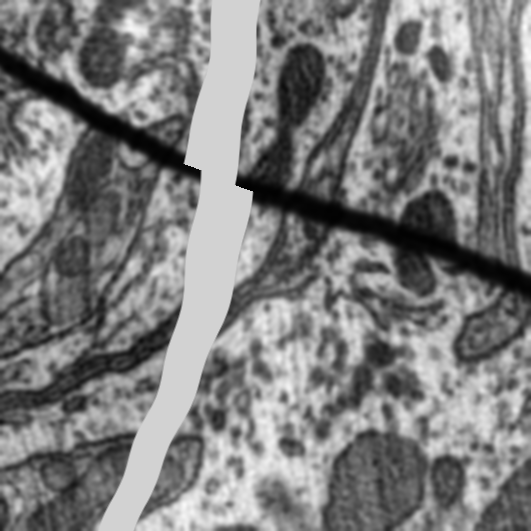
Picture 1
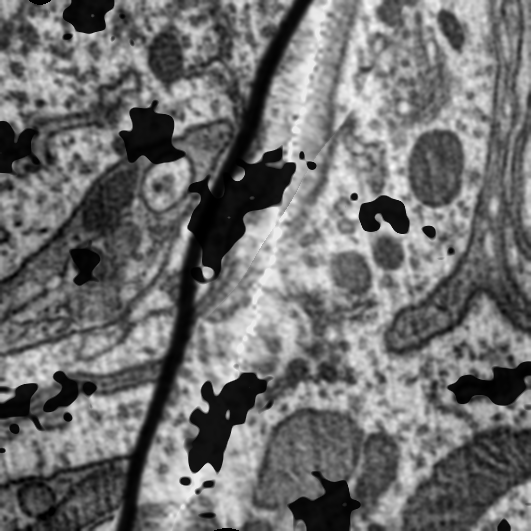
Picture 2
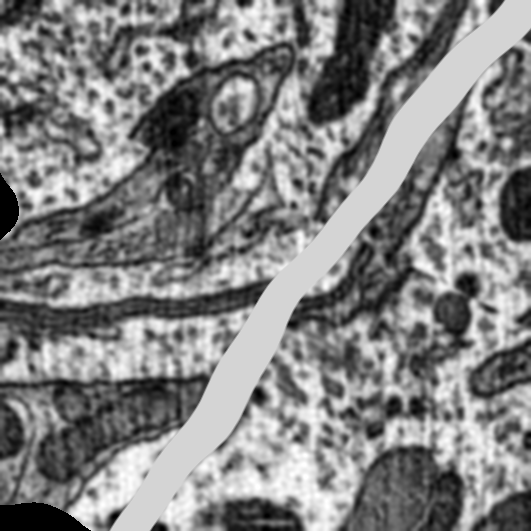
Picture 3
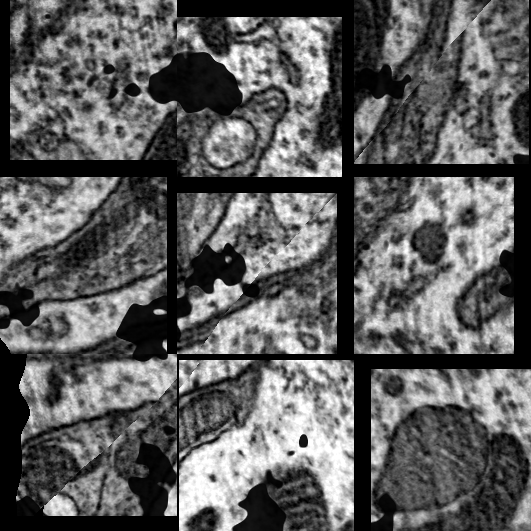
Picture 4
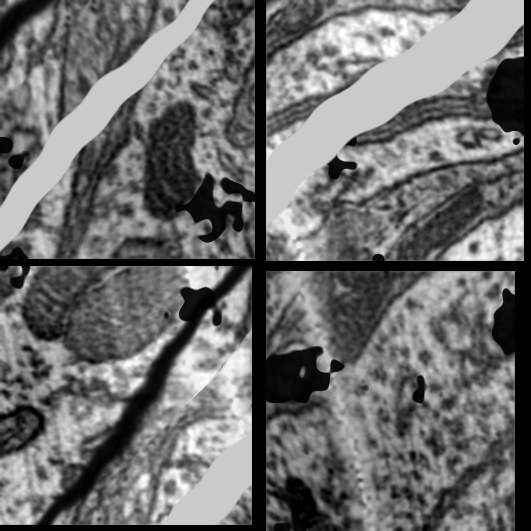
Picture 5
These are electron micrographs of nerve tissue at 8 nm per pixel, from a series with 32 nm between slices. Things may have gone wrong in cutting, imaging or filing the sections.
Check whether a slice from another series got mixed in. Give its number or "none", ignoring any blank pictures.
none

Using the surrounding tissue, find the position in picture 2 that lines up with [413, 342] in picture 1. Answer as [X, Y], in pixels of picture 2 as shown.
[346, 337]

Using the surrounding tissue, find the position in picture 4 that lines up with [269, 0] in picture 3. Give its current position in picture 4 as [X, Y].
[248, 45]

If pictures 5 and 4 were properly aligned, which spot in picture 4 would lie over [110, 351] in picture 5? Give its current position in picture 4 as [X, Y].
[442, 415]

